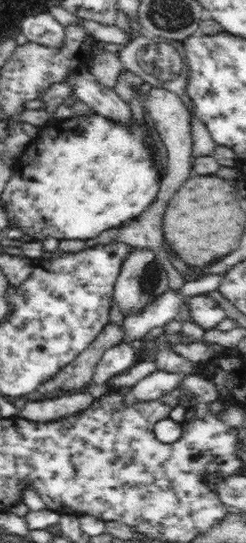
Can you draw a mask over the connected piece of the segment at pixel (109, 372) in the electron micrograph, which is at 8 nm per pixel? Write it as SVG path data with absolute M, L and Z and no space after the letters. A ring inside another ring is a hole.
M122 342L108 348L95 367L91 384L107 384L116 374L127 372L136 360L136 348L130 342Z

